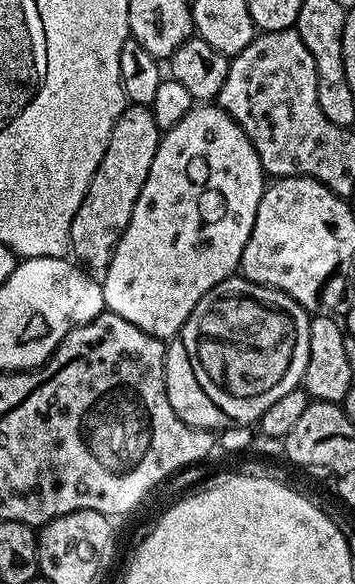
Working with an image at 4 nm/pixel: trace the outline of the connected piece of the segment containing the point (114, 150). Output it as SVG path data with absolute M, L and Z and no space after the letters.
M129 104L118 116L111 128L103 160L95 176L91 176L83 204L79 204L79 212L75 212L75 220L71 220L71 254L82 267L93 272L103 272L108 268L111 256L131 220L131 212L135 212L135 200L139 200L139 192L143 192L143 184L147 180L147 172L151 172L151 160L155 160L162 133L149 106Z

